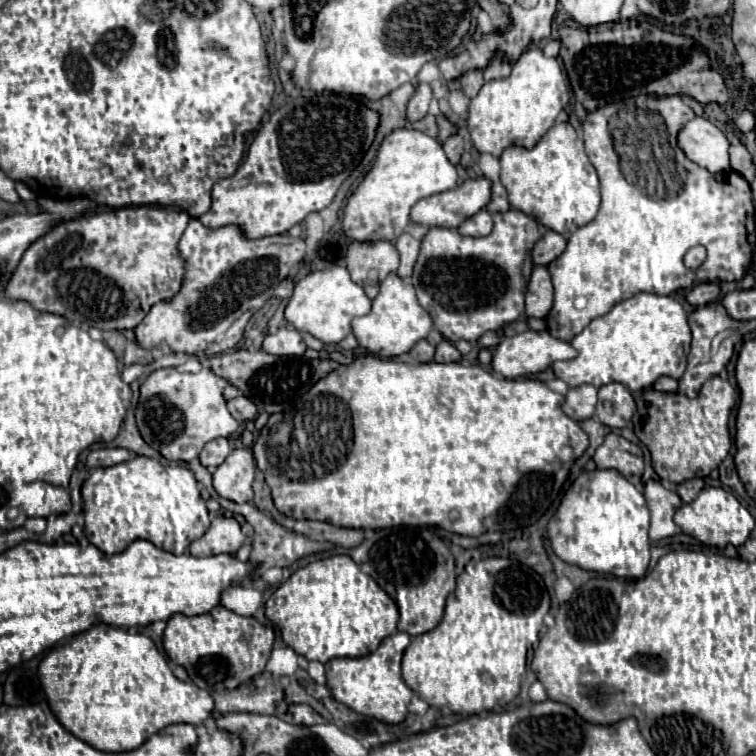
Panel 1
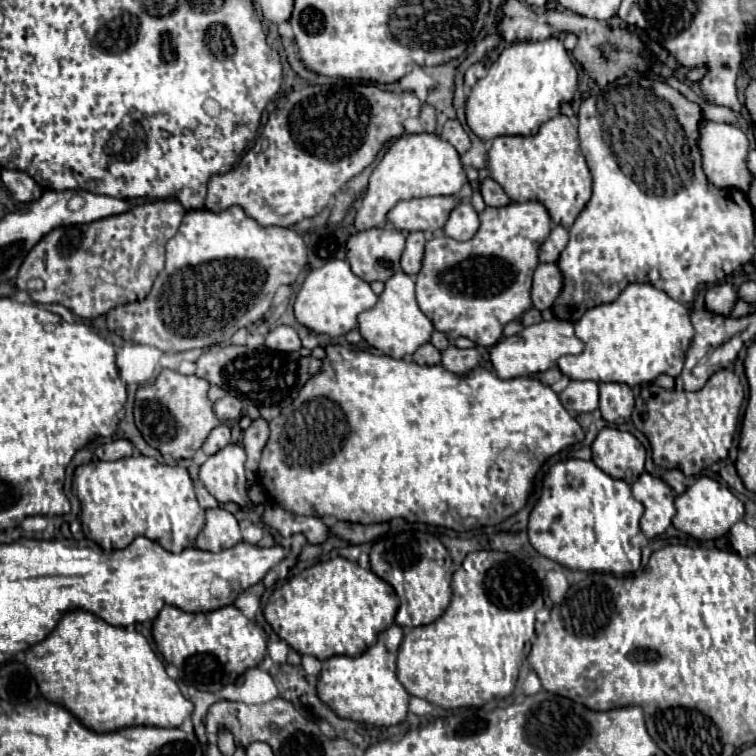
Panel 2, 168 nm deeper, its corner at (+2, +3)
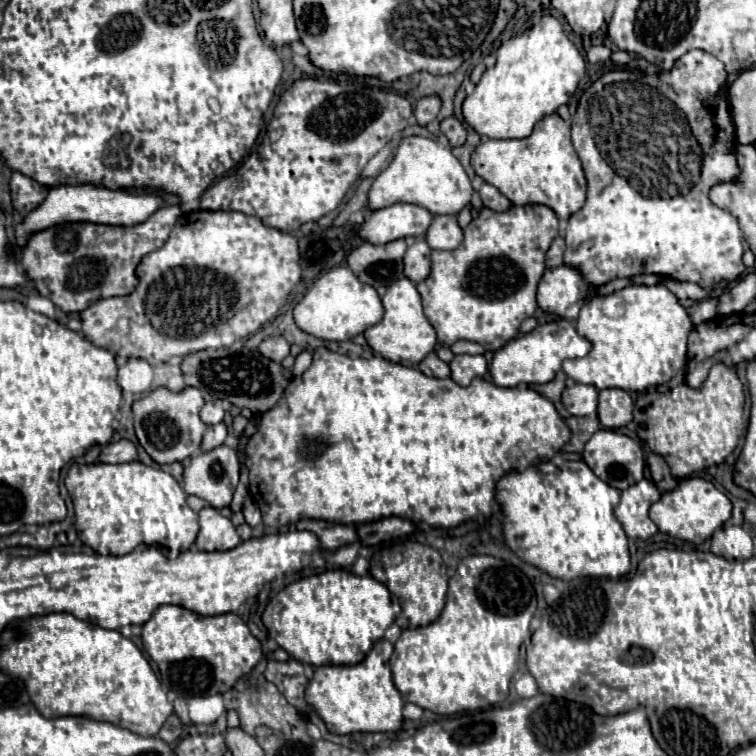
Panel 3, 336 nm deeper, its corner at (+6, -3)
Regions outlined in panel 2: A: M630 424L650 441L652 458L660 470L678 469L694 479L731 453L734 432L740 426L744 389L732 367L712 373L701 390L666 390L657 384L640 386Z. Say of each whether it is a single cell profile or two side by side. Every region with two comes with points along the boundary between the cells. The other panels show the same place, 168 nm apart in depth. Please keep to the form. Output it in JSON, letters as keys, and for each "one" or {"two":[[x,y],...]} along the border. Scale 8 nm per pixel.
{"A":"one"}

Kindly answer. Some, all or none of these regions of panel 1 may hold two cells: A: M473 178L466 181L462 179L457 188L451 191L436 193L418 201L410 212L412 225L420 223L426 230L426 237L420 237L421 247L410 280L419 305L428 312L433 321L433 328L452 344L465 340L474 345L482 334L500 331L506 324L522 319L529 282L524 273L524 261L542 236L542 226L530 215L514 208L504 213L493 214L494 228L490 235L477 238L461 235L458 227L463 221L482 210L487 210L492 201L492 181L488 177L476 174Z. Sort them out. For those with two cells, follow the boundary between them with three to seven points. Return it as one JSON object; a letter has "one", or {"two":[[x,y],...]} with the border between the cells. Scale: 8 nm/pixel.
{"A":{"two":[[457,228],[432,226],[425,229]]}}

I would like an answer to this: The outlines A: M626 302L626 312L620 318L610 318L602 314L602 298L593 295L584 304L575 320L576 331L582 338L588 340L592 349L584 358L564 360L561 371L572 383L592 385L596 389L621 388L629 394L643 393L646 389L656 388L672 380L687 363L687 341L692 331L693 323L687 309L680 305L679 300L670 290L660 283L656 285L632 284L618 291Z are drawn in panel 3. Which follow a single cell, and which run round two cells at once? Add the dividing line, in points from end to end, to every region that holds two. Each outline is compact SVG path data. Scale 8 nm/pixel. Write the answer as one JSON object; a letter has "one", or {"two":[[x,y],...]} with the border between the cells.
{"A":"one"}

